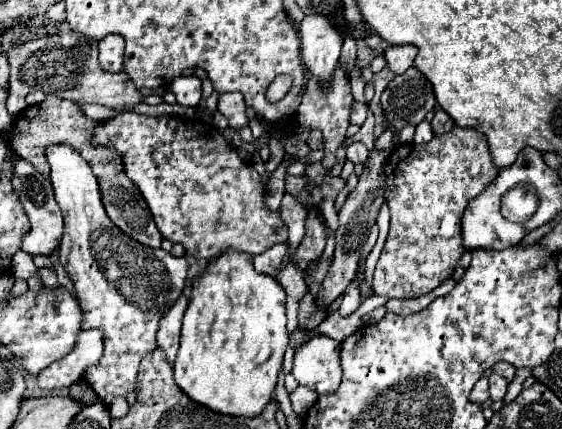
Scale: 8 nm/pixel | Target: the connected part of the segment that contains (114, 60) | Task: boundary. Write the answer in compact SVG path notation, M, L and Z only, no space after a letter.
M107 35L99 41L99 63L107 73L119 73L123 69L125 39L121 35Z

